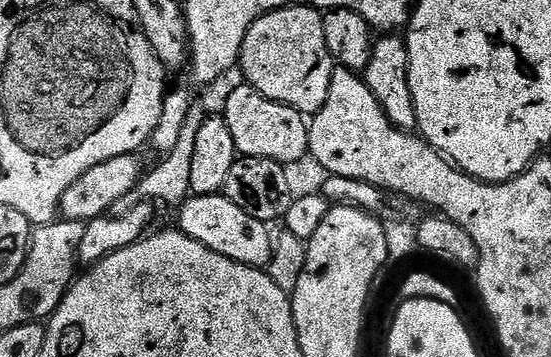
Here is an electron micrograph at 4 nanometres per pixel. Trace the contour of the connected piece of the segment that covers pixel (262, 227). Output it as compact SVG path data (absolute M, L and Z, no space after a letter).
M224 193L193 194L186 197L176 214L176 225L179 229L191 236L191 240L207 244L211 252L219 252L219 256L227 256L227 260L235 260L239 264L268 267L273 255L274 231L269 231L272 229L266 223L255 220L255 216L247 216L243 208L231 204L231 200L227 200Z

